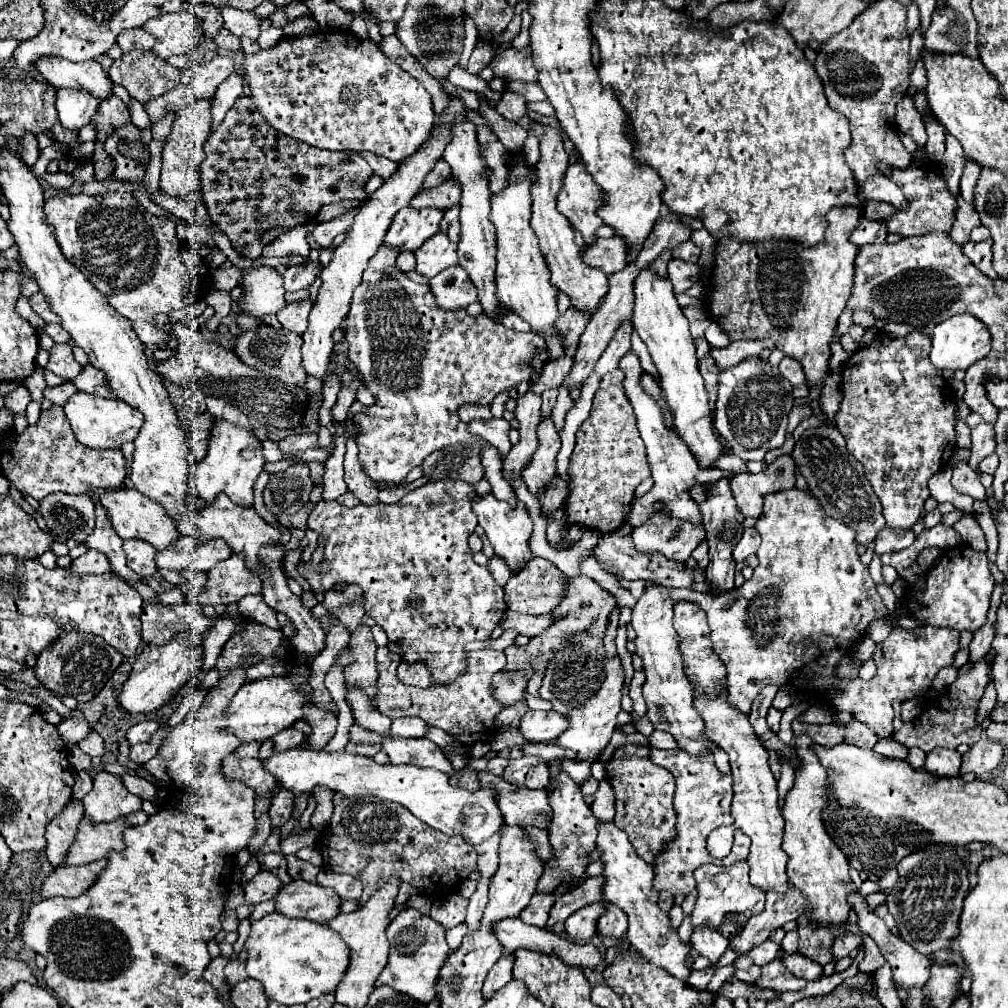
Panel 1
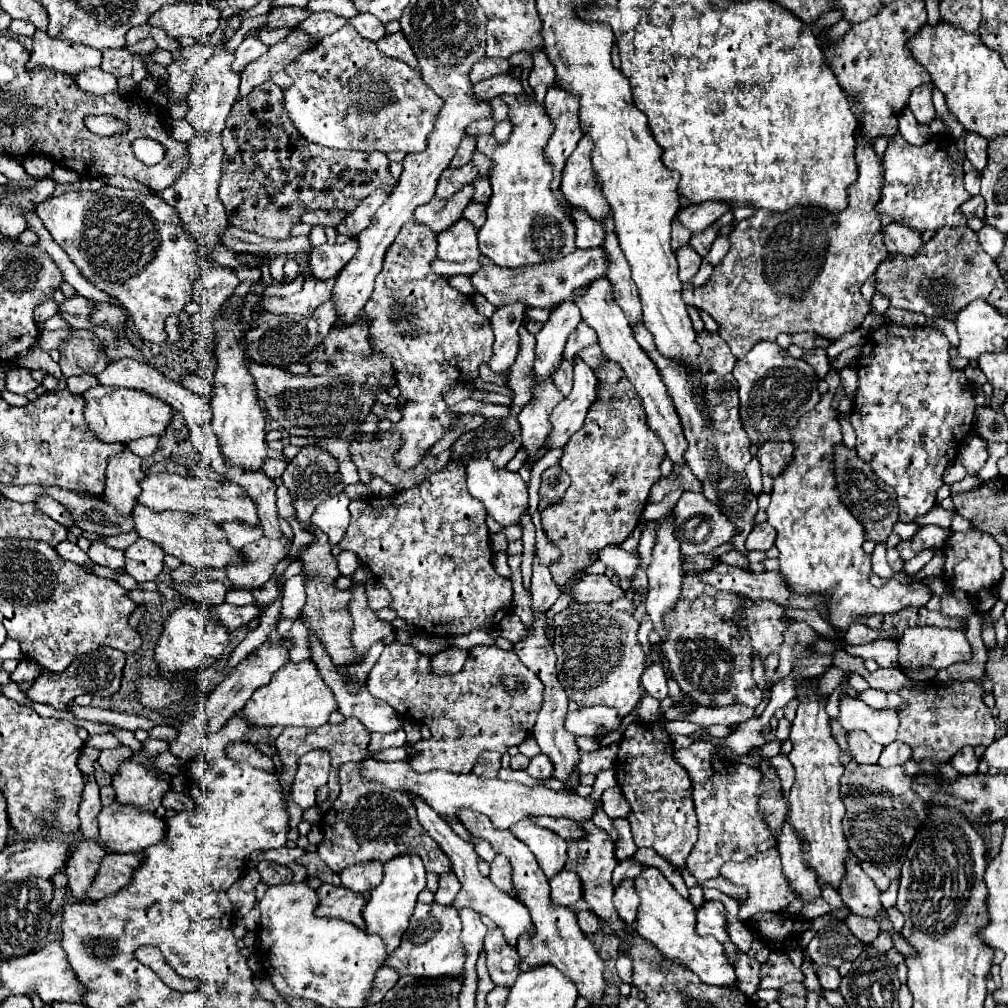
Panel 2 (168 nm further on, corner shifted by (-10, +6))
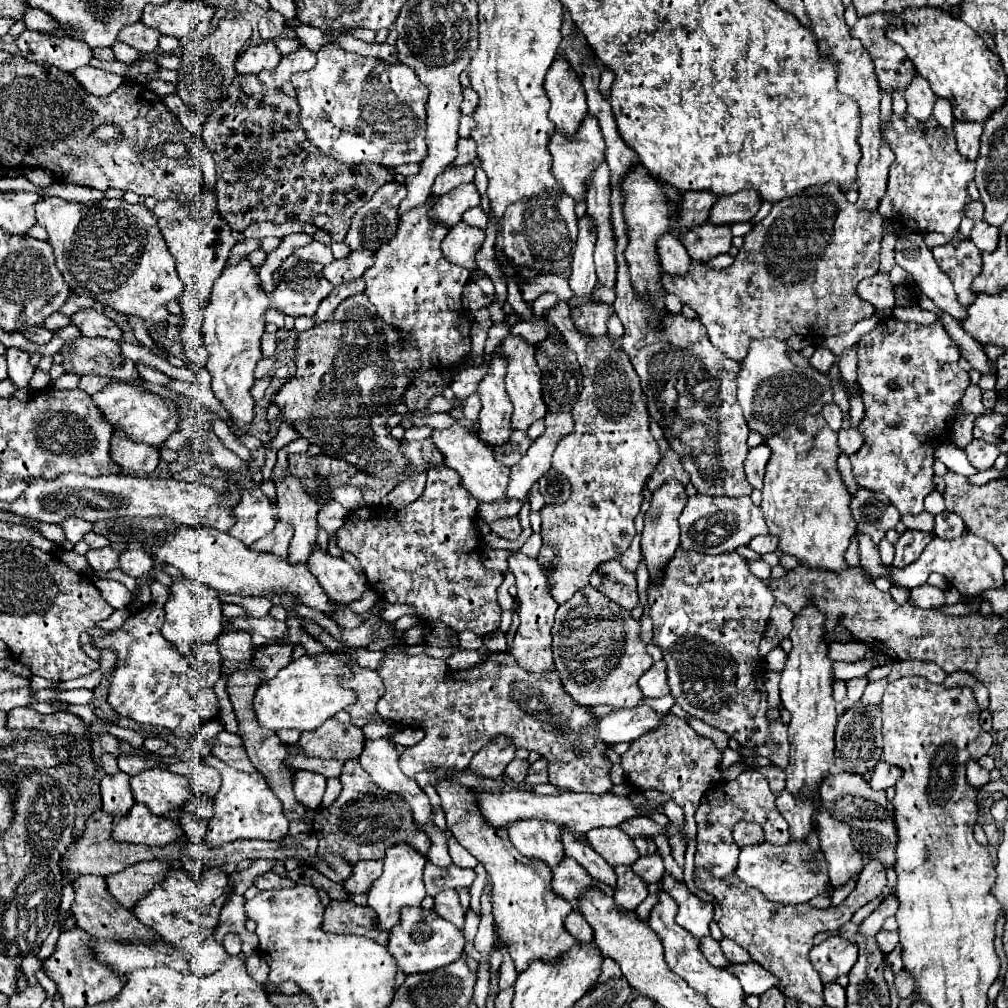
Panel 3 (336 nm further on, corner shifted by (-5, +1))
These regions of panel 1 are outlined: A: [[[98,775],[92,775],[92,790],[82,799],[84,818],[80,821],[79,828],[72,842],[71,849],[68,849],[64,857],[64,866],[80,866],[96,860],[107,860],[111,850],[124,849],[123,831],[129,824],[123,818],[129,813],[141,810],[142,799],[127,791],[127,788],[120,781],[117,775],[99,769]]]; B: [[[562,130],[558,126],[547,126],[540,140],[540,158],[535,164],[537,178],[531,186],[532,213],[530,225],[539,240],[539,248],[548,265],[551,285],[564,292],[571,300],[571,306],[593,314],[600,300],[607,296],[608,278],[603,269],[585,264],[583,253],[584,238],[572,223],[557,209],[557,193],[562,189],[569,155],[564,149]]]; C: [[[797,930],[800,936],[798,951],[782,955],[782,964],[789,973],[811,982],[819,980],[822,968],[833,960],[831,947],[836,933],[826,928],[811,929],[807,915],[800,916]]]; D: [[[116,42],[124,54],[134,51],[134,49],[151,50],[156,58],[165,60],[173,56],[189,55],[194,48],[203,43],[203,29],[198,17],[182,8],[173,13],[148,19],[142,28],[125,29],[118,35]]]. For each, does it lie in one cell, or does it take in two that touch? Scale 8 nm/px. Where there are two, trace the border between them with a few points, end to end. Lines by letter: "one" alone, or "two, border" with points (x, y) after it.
A: two, border (84, 818), (86, 817), (95, 822), (110, 821), (118, 817), (122, 818)
B: one
C: two, border (797, 951), (809, 956), (822, 966)
D: two, border (140, 28), (143, 28), (154, 37), (154, 44), (151, 49)

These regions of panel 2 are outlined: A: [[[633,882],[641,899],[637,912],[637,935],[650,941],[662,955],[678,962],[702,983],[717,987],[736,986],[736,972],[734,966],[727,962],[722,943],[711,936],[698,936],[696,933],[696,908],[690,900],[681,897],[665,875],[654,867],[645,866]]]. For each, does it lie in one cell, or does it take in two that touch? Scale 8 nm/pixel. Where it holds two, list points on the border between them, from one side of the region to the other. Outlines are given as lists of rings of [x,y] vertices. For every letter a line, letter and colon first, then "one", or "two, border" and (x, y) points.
A: one

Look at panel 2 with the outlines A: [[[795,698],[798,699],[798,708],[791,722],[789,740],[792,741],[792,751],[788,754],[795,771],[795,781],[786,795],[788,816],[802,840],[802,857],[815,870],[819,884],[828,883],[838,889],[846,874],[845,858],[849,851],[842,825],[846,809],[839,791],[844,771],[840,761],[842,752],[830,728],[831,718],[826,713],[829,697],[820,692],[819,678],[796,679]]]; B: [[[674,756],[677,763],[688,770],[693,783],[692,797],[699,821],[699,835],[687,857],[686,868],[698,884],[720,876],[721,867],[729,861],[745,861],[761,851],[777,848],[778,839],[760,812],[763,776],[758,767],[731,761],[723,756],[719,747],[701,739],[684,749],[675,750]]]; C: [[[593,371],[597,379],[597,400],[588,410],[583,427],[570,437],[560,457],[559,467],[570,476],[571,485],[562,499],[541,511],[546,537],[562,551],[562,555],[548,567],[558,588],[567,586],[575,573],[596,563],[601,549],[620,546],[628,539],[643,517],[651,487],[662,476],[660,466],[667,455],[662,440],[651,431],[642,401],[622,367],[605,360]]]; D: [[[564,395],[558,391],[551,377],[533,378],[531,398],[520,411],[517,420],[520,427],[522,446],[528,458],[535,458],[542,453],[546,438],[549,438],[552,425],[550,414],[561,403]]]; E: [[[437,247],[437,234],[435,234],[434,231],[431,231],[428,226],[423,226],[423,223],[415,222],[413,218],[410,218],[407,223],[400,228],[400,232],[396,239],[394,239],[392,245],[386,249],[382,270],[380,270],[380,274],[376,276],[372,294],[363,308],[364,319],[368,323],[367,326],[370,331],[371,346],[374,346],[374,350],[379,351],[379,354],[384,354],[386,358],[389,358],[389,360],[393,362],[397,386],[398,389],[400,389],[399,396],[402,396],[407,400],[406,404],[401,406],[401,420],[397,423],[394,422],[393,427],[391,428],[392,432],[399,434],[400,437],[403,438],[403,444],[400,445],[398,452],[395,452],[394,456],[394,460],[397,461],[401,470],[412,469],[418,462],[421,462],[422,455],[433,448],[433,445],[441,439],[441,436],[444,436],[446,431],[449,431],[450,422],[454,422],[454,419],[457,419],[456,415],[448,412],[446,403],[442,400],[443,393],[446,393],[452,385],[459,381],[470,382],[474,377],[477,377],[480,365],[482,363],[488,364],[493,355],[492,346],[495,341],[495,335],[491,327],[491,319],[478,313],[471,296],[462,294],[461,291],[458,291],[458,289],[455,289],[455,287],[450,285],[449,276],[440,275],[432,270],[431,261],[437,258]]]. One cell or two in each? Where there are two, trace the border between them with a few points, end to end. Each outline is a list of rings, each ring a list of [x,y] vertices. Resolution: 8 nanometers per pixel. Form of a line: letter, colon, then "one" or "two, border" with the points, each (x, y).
A: one
B: one
C: one
D: one
E: one

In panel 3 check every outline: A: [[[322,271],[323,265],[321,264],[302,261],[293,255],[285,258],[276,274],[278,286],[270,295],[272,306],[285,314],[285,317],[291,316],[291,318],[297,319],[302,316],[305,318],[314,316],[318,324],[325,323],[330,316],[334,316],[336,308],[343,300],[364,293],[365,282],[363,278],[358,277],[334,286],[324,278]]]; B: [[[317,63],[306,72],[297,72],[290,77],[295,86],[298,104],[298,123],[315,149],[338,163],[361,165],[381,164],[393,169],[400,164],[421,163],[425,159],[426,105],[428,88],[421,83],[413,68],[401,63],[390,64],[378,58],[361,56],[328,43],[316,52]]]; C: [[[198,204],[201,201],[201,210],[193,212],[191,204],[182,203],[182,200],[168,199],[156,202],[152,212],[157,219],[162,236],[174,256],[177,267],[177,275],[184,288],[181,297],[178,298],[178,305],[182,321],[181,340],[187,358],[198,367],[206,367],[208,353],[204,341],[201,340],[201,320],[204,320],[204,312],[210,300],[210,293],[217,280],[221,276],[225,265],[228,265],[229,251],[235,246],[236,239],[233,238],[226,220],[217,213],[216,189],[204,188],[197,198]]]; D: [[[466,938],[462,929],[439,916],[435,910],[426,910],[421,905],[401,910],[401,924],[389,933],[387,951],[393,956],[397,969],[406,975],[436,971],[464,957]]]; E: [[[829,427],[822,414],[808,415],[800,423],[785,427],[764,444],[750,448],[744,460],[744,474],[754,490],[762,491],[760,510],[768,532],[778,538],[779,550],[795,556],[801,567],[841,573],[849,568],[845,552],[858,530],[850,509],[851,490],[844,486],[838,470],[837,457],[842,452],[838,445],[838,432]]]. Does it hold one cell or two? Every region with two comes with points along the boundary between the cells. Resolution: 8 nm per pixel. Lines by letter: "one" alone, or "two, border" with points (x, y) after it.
A: two, border (334, 286), (318, 305), (314, 315)
B: one
C: one
D: one
E: two, border (764, 442), (770, 449), (771, 454), (764, 467), (762, 490)

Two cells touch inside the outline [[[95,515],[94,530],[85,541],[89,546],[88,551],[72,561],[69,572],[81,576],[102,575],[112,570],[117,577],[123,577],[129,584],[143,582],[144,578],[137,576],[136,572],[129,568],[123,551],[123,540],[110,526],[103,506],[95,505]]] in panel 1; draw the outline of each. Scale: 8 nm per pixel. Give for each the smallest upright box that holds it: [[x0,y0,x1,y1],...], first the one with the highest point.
[[85,505,144,584],[69,548,110,576]]

